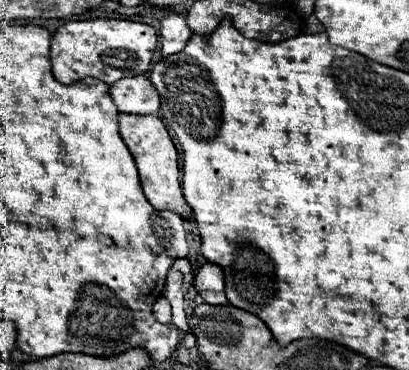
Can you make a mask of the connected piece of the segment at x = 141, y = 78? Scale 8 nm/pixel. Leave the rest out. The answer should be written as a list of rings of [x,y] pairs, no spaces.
[[[137,75],[129,79],[121,79],[111,85],[111,97],[121,113],[135,115],[155,115],[159,113],[161,99],[157,97],[157,89],[147,75]]]

